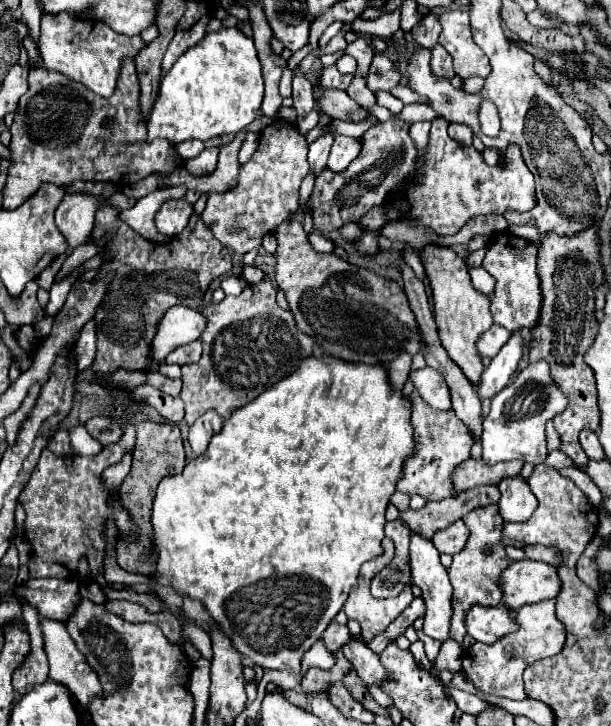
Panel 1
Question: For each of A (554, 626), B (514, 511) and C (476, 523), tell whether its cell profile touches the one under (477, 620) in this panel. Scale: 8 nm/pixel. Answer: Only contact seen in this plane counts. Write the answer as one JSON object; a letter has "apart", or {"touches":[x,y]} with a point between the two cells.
{"A":{"touches":[504,635]},"B":"apart","C":{"touches":[477,605]}}

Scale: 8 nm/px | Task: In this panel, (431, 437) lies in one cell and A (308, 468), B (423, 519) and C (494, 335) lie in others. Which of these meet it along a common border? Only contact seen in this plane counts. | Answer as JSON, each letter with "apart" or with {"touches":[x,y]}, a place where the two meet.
{"A":{"touches":[412,427]},"B":{"touches":[441,498]},"C":"apart"}

